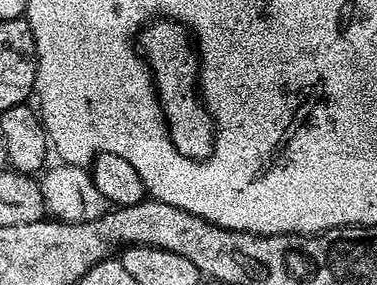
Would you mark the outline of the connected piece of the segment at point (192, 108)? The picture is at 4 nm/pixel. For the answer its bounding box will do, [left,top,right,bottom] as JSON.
[137,20,215,160]

